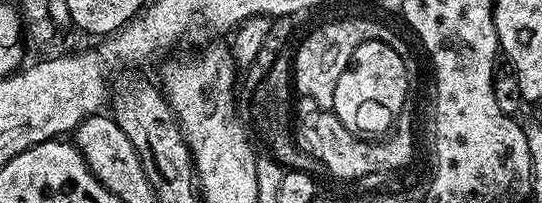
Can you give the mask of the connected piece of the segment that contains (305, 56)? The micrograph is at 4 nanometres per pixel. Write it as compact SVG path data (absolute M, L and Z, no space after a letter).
M351 16L348 20L331 20L328 24L323 24L320 28L315 28L303 41L299 44L299 49L293 52L293 88L296 93L299 92L314 107L333 109L333 90L337 90L337 78L341 78L341 74L345 74L345 70L351 65L353 54L357 50L357 46L361 46L361 42L385 42L389 46L393 46L393 50L398 53L408 55L409 48L405 41L394 32L387 24L382 24L379 20L362 20L359 16Z

